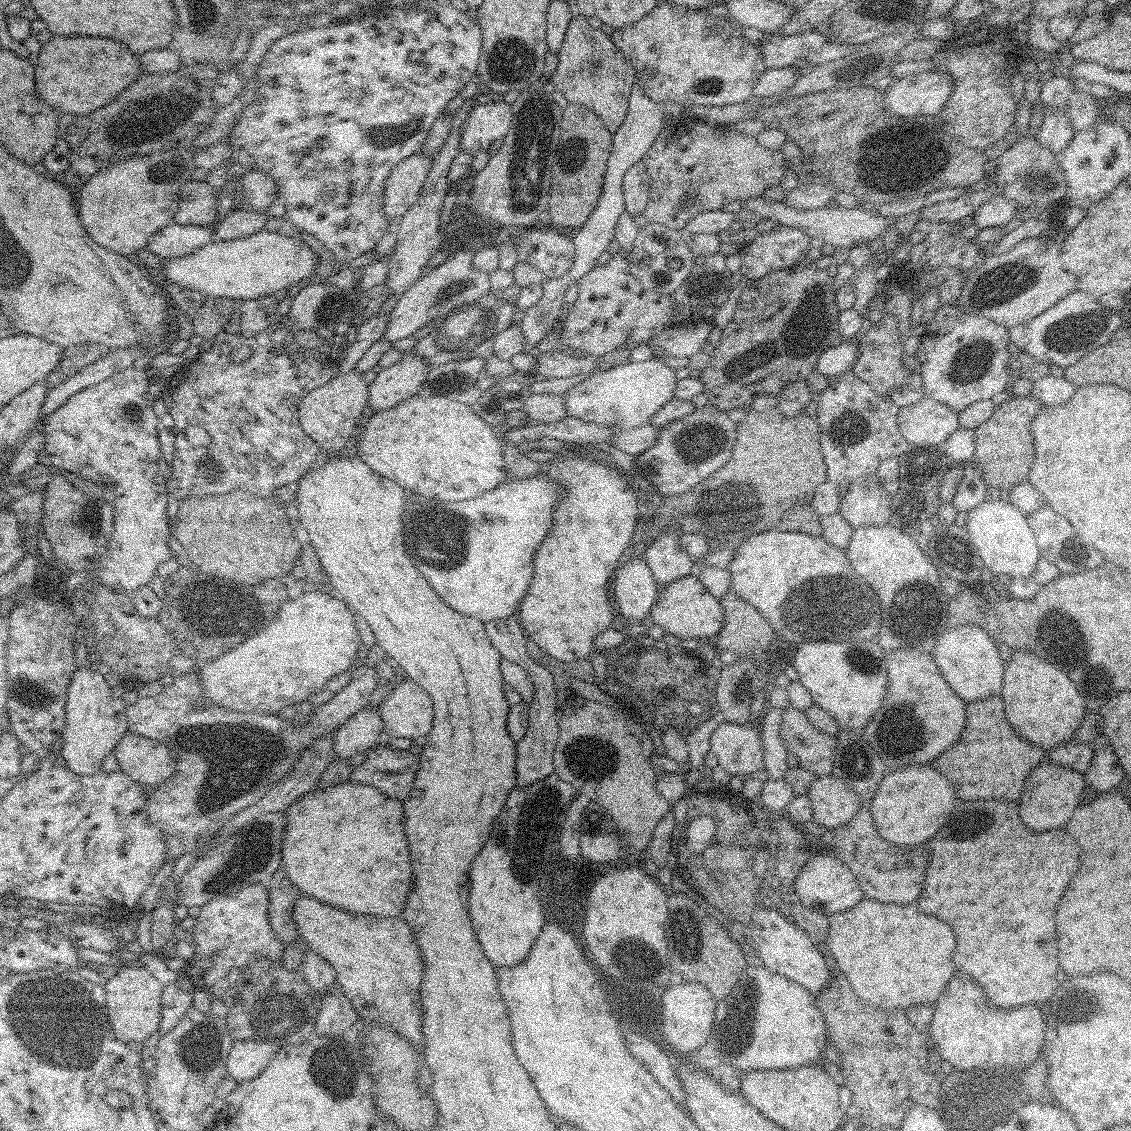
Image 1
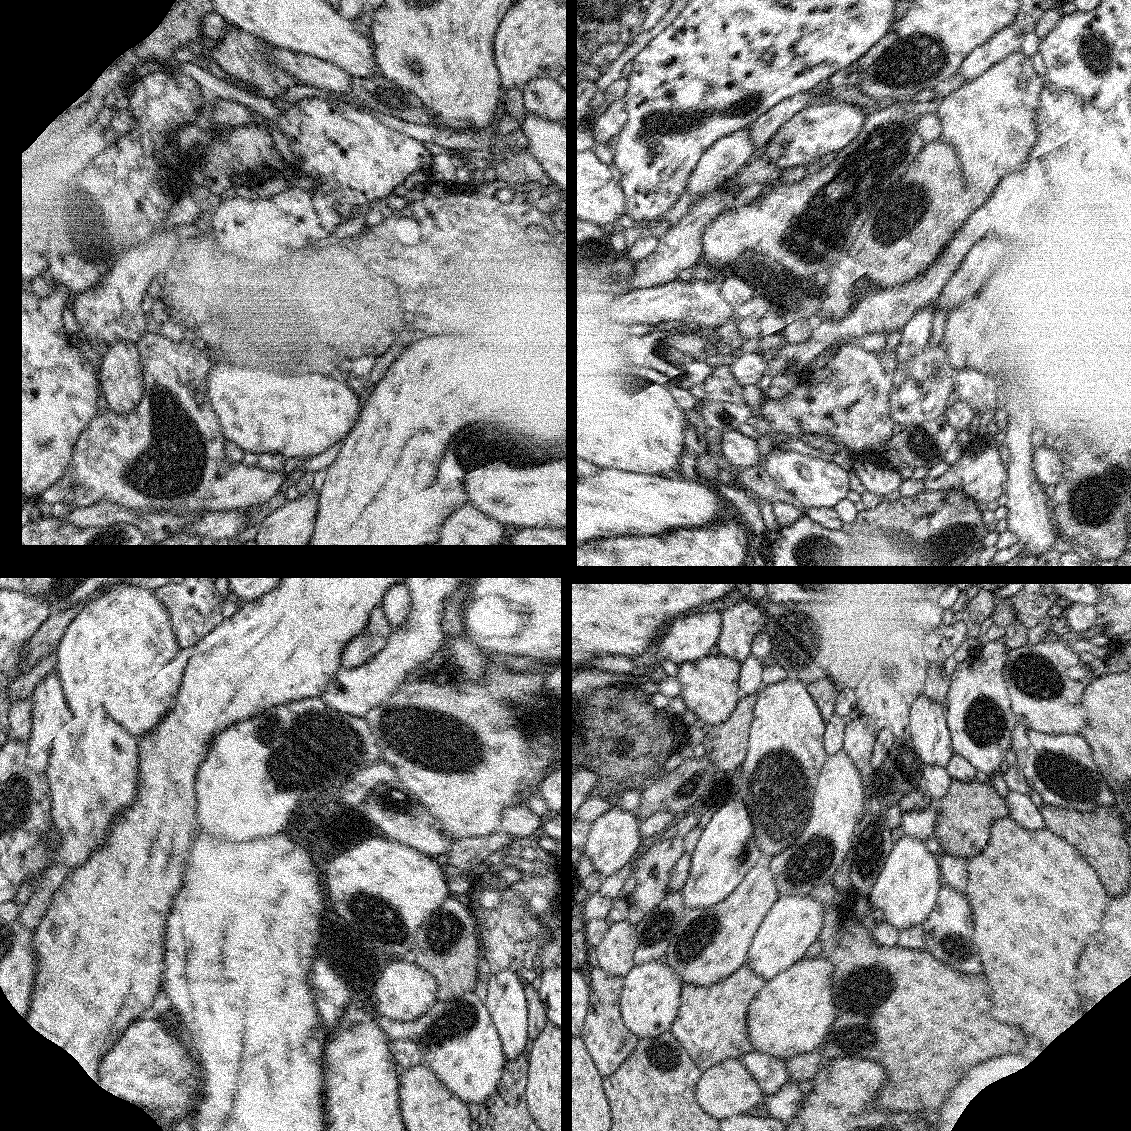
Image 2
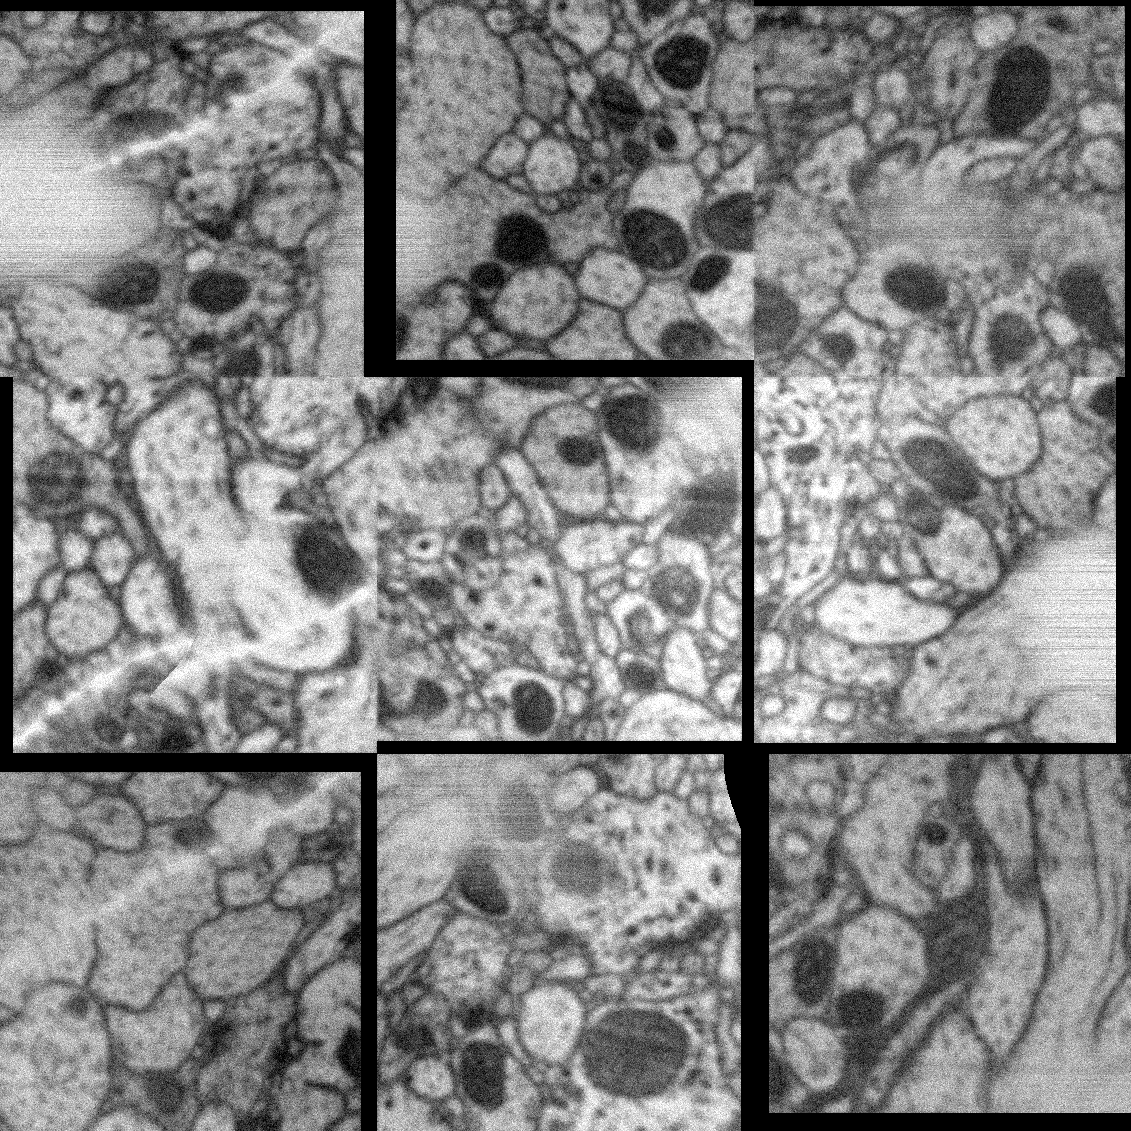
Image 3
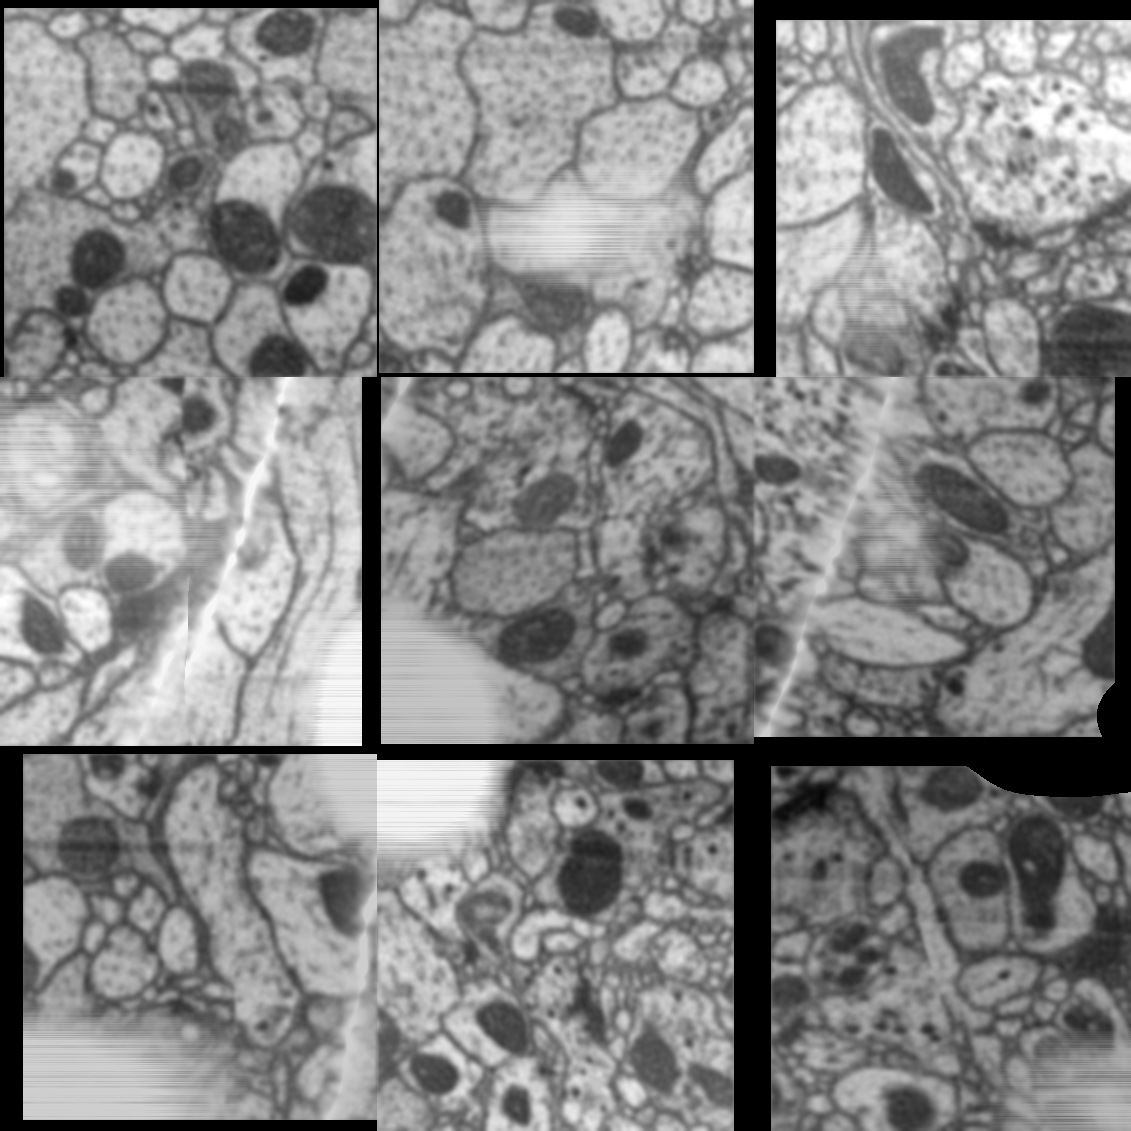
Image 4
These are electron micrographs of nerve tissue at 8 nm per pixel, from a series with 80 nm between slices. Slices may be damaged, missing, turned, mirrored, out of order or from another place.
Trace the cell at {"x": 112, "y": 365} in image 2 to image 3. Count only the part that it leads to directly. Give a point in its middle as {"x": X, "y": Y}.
{"x": 570, "y": 790}

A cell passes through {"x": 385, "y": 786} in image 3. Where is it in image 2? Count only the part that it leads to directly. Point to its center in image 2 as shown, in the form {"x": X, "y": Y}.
{"x": 282, "y": 535}

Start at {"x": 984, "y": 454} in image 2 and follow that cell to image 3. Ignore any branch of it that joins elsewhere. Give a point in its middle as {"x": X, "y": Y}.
{"x": 1108, "y": 166}

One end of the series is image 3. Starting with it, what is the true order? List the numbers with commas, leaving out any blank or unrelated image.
3, 4, 1, 2

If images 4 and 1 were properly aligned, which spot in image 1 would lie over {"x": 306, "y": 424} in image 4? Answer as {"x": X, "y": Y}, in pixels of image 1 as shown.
{"x": 491, "y": 731}

